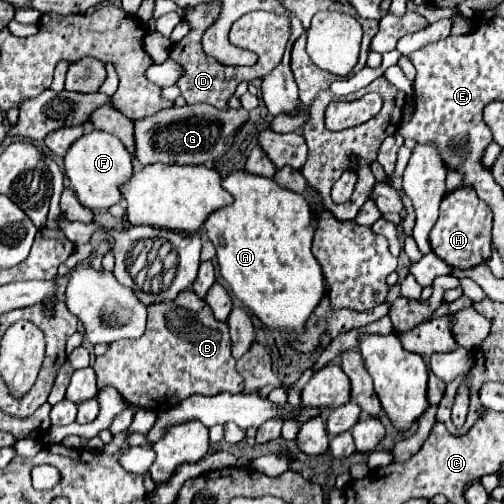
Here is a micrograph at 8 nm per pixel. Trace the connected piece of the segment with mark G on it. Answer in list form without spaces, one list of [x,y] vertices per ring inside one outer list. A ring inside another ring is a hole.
[[[184,105],[184,107],[170,107],[162,109],[156,115],[144,117],[136,121],[136,159],[142,165],[152,163],[194,163],[206,165],[216,163],[236,139],[236,133],[242,125],[248,123],[248,111],[218,111],[212,105]],[[228,139],[228,145],[226,145]]]

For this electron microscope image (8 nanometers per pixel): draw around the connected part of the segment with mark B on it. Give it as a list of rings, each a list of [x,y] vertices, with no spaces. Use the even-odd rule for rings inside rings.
[[[186,289],[174,301],[150,305],[142,339],[110,343],[106,355],[96,357],[92,367],[98,375],[98,387],[112,385],[132,405],[166,411],[194,393],[242,392],[244,381],[234,365],[236,359],[230,353],[228,325],[216,321],[210,307],[192,289]]]

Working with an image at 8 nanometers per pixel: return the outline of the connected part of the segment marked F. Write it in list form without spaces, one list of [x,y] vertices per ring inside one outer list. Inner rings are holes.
[[[96,129],[82,135],[64,157],[64,173],[68,175],[78,201],[88,209],[110,209],[116,205],[122,199],[120,187],[130,181],[132,169],[132,155],[120,139]]]

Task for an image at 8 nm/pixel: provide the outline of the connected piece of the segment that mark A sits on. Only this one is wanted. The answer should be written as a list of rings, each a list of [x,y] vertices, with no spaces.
[[[246,171],[230,173],[222,187],[234,197],[230,207],[222,207],[214,211],[210,219],[206,219],[206,235],[216,247],[216,257],[220,263],[220,275],[230,285],[230,291],[238,301],[242,301],[268,329],[278,329],[286,335],[302,335],[306,331],[306,323],[320,299],[326,295],[326,283],[322,275],[322,265],[314,259],[310,251],[314,225],[312,211],[306,199],[300,193],[292,193],[282,189],[278,183],[266,177],[258,177]]]

